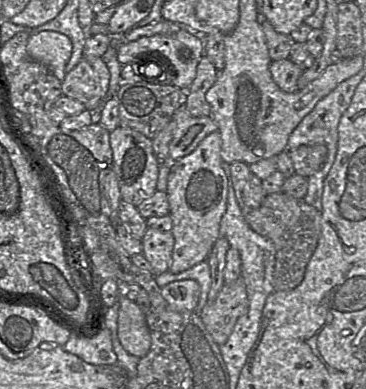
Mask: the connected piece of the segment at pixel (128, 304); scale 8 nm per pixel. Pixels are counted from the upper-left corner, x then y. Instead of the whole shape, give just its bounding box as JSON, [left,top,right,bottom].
[116,296,151,357]

